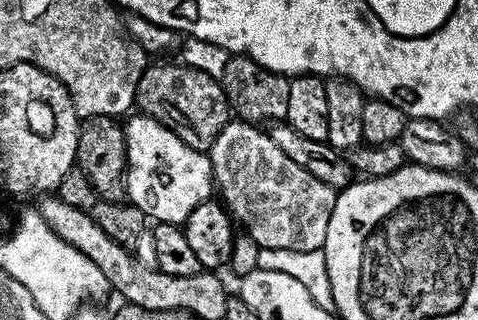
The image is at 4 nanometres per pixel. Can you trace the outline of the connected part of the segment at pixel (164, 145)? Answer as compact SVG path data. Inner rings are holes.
M132 115L126 121L123 133L127 139L127 200L141 209L144 217L151 219L152 216L152 221L181 226L198 204L212 199L211 157L206 151L189 146L170 126L152 116Z

